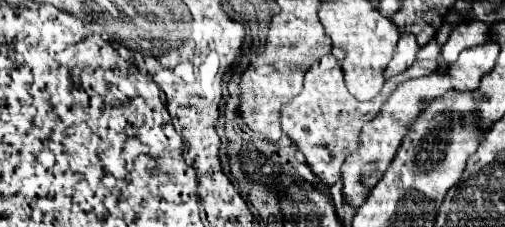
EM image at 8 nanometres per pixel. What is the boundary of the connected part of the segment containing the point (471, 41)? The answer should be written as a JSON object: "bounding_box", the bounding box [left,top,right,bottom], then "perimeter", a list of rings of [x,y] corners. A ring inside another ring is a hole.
{"bounding_box":[441,21,489,65],"perimeter":[[[465,21],[465,23],[457,25],[441,49],[443,63],[451,65],[463,49],[477,47],[479,43],[483,43],[489,35],[487,31],[489,31],[487,25],[479,23],[479,21]]]}

